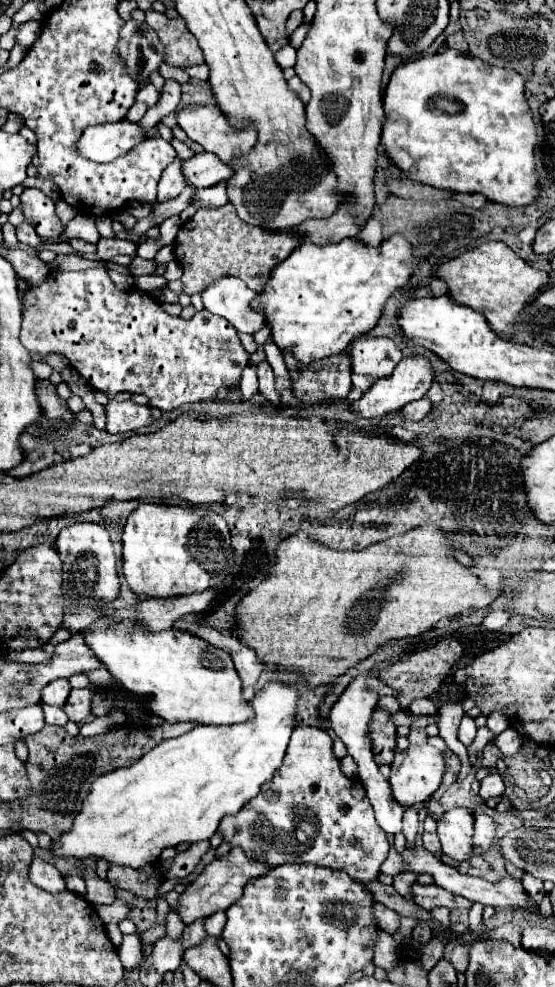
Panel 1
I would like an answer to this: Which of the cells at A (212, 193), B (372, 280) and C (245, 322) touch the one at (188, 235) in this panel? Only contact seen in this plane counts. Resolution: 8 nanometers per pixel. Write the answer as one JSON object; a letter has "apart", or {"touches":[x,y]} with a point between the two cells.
{"A":{"touches":[213,207]},"B":{"touches":[276,265]},"C":{"touches":[230,276]}}

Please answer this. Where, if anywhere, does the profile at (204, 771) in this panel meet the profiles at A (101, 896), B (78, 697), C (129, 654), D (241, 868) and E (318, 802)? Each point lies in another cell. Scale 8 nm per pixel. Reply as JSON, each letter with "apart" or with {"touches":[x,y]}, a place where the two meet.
{"A":{"touches":[87,858]},"B":"apart","C":{"touches":[231,724]},"D":"apart","E":{"touches":[282,759]}}

